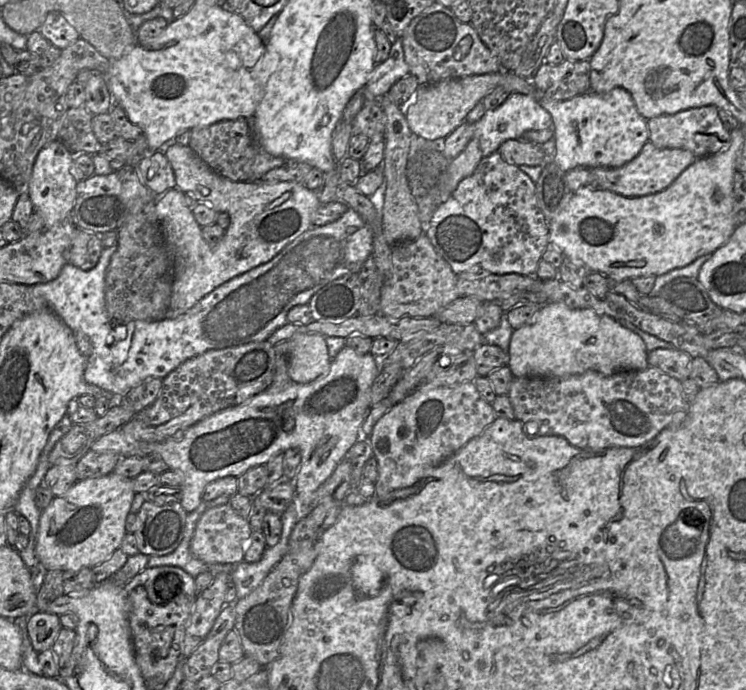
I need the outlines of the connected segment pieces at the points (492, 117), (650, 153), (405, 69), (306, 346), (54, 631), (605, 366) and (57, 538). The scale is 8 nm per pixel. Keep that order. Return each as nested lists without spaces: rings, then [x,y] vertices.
[[[511,93],[500,106],[485,111],[484,115],[473,123],[473,137],[478,140],[481,153],[485,157],[497,151],[506,140],[521,139],[524,132],[549,128],[552,123],[550,113],[532,95]]]
[[[648,140],[640,153],[621,167],[591,168],[593,185],[627,197],[654,194],[670,186],[696,159],[697,156],[689,150],[681,148],[658,148]]]
[[[398,38],[391,44],[388,58],[375,65],[365,87],[375,97],[381,97],[396,81],[409,74],[410,70],[404,58],[402,39]]]
[[[294,334],[289,340],[290,360],[288,375],[291,382],[307,384],[325,374],[332,359],[325,337],[321,334]]]
[[[35,612],[26,623],[27,635],[37,653],[52,648],[61,628],[59,616],[48,612]]]
[[[561,302],[546,303],[527,324],[515,329],[509,346],[508,366],[514,377],[566,377],[582,374],[588,370],[604,376],[619,371],[638,371],[649,367],[648,350],[643,339],[623,327],[617,320],[606,314],[598,314],[592,308],[570,308]]]
[[[114,472],[77,481],[41,511],[35,552],[46,570],[94,568],[120,548],[135,496],[133,479]]]

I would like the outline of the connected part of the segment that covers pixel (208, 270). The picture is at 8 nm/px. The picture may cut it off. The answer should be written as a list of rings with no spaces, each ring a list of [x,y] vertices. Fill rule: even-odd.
[[[171,145],[165,156],[176,181],[176,188],[156,195],[155,199],[155,213],[173,264],[171,300],[166,319],[184,314],[220,285],[269,262],[286,245],[312,227],[311,215],[321,205],[314,191],[295,182],[266,184],[231,181],[215,173],[188,145]],[[286,192],[291,193],[290,197],[275,206],[274,200]],[[184,193],[192,193],[200,203],[229,215],[229,226],[217,245],[209,246],[202,238],[201,227],[186,205]]]

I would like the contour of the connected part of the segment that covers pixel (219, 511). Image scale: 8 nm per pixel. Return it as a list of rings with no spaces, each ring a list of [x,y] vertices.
[[[230,503],[220,505],[202,514],[190,542],[190,550],[194,557],[205,563],[238,564],[244,561],[245,549],[252,533],[248,520],[239,516]]]

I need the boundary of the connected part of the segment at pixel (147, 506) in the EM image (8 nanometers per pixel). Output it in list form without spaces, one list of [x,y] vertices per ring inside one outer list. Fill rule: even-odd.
[[[145,500],[133,533],[140,553],[150,557],[175,551],[184,537],[187,514],[180,501],[160,506]]]

